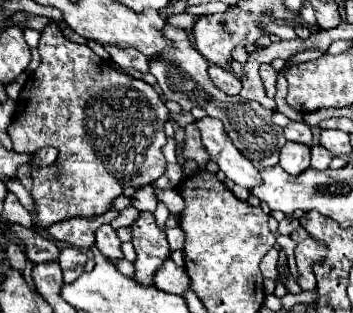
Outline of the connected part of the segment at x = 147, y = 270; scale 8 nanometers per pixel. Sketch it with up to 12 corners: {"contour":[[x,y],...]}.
{"contour":[[152,212],[128,228],[136,250],[132,278],[154,286],[172,254]]}

